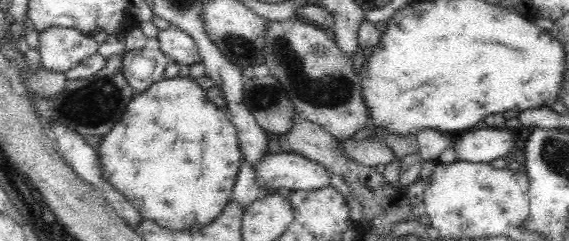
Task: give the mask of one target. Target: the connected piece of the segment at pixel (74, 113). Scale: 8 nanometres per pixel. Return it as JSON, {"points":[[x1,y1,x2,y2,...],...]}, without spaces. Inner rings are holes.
{"points":[[118,53,105,58,105,65,88,78,67,81,66,90,52,98,54,105,52,121,60,122,70,129,74,129,83,137,104,136,121,120,126,112,128,103,134,98,136,92,126,82,122,73,122,60,124,54]]}

